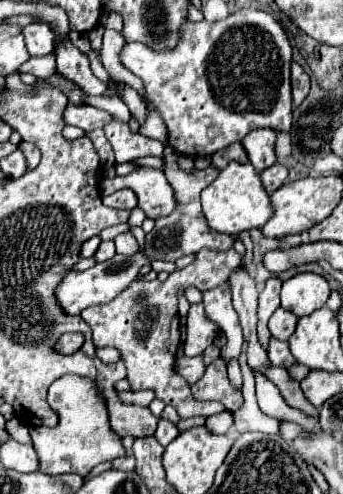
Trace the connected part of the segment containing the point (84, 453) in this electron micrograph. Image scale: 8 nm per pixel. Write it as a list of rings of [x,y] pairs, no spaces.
[[[76,374],[62,376],[49,386],[49,406],[59,414],[59,424],[55,428],[37,426],[29,430],[39,456],[39,472],[75,472],[79,476],[87,476],[93,466],[125,456],[121,438],[111,430],[105,402],[95,394],[93,382],[84,382],[84,378]]]

